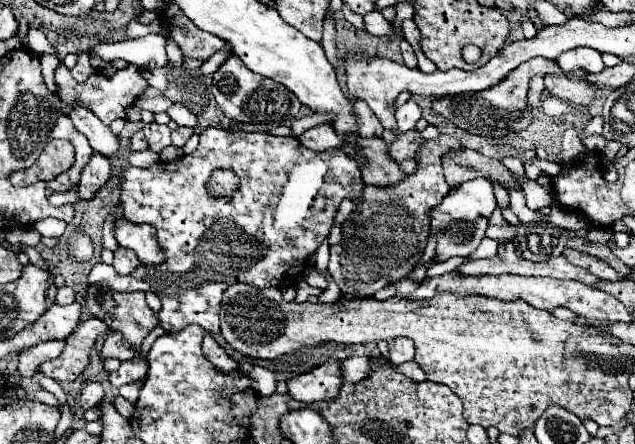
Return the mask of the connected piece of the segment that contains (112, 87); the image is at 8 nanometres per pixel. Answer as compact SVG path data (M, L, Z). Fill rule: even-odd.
M60 64L56 68L56 72L54 72L54 82L56 82L58 94L60 94L60 102L66 108L74 108L74 104L82 104L84 108L92 110L92 114L96 114L104 124L110 124L116 118L124 118L126 116L126 108L134 106L136 98L148 88L146 80L138 74L138 68L134 64L130 64L124 70L118 70L114 76L104 76L100 72L94 72L84 84L76 82L72 78L70 70L64 64Z

